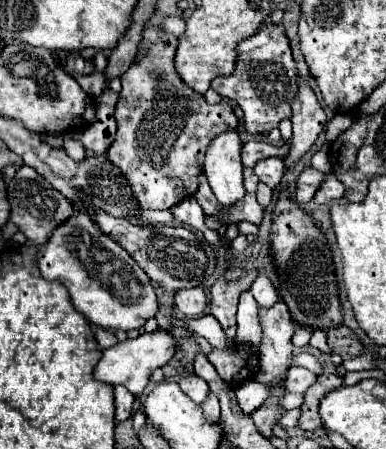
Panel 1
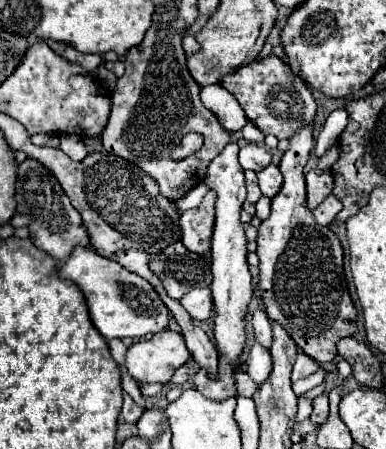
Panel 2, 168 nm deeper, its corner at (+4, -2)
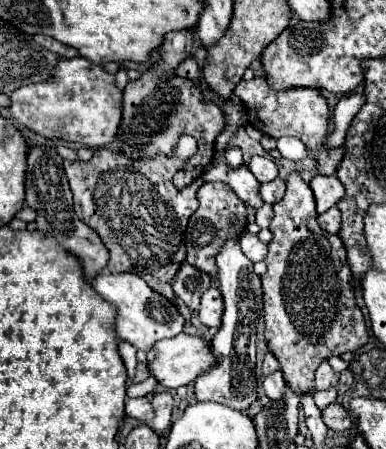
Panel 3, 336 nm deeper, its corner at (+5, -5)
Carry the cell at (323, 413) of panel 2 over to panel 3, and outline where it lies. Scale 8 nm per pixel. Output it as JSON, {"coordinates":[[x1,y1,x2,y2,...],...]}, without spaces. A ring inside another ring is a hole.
{"coordinates":[[329,404,325,410,321,410,321,418,331,430,347,430,353,426,349,412,341,404]]}

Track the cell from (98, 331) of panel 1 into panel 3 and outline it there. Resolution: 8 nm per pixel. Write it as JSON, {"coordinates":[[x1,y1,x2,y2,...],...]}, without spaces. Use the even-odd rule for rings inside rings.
{"coordinates":[[119,342,119,356,121,356,121,360,123,360,125,368,127,368,129,380,133,380,133,376,135,376,135,366,137,366,135,352,137,352,137,348,135,348,133,344,129,344,129,342]]}

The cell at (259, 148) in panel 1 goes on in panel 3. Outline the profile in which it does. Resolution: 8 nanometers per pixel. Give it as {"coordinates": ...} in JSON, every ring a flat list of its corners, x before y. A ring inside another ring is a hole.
{"coordinates":[[251,156,251,160,247,162,247,168,253,172,253,176,259,182,269,182,277,178,277,166,269,156]]}

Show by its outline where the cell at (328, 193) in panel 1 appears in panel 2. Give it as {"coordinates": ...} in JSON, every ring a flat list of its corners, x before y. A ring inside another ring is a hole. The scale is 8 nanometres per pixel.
{"coordinates":[[330,195,330,197,326,197,326,199,320,203,320,207,314,211,314,219,316,219,318,223,322,223,322,225,330,225,330,223,334,221,334,217,338,215,340,209,342,209,342,203]]}

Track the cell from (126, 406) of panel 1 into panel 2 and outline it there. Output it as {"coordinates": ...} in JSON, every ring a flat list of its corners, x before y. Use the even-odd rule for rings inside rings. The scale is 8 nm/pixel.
{"coordinates":[[124,393,124,407,122,407,122,417,124,417,124,421,126,421,126,423,136,423,136,421,142,417,142,413,144,413,144,409,138,407,128,393]]}

